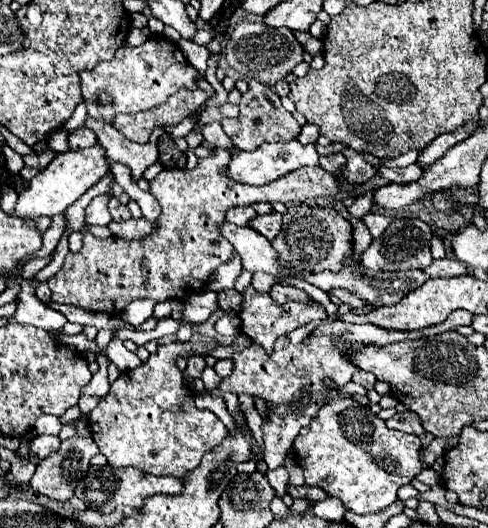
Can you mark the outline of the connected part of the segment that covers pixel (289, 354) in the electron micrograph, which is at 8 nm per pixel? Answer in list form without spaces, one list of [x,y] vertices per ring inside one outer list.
[[[454,310],[442,324],[424,328],[418,332],[398,332],[398,330],[382,330],[378,326],[370,324],[350,324],[344,320],[336,320],[332,324],[318,326],[306,342],[290,344],[284,336],[276,342],[274,352],[268,356],[262,346],[252,344],[242,352],[236,352],[232,356],[234,370],[228,378],[220,382],[222,392],[234,392],[234,394],[248,394],[248,396],[260,396],[264,402],[274,402],[274,408],[270,408],[268,418],[262,424],[264,430],[264,462],[268,464],[268,470],[276,470],[282,466],[288,450],[292,448],[292,440],[298,436],[300,428],[310,424],[314,414],[318,414],[318,406],[326,404],[326,396],[330,388],[324,384],[324,378],[332,378],[338,386],[344,386],[350,382],[354,374],[354,364],[342,358],[342,350],[346,346],[360,346],[360,344],[378,344],[386,346],[400,340],[416,340],[422,336],[434,336],[446,330],[456,330],[458,326],[470,326],[472,314],[466,310]]]

